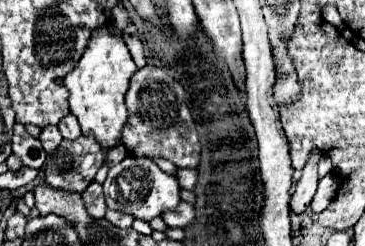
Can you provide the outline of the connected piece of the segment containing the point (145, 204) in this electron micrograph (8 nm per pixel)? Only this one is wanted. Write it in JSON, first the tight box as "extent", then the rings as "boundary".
{"extent":[103,155,181,221],"boundary":[[[127,155],[121,163],[113,165],[109,169],[107,181],[103,183],[103,193],[105,193],[105,201],[109,209],[133,215],[135,219],[141,219],[141,221],[151,221],[153,217],[159,217],[163,211],[177,209],[177,205],[181,203],[177,177],[161,171],[147,157]]]}

